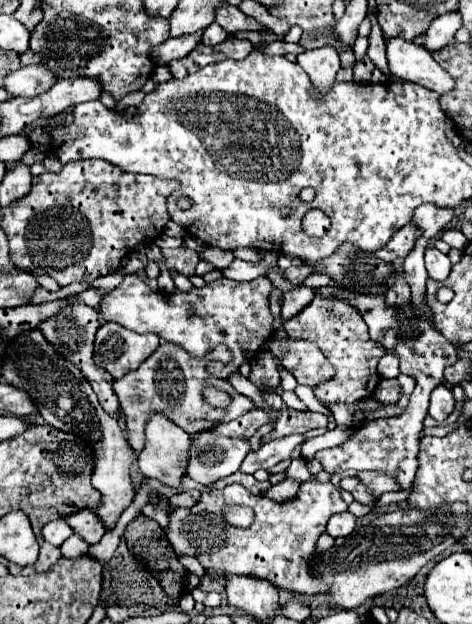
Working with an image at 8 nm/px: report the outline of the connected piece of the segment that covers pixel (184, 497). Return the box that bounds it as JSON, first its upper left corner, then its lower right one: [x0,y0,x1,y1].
[170,489,200,507]

